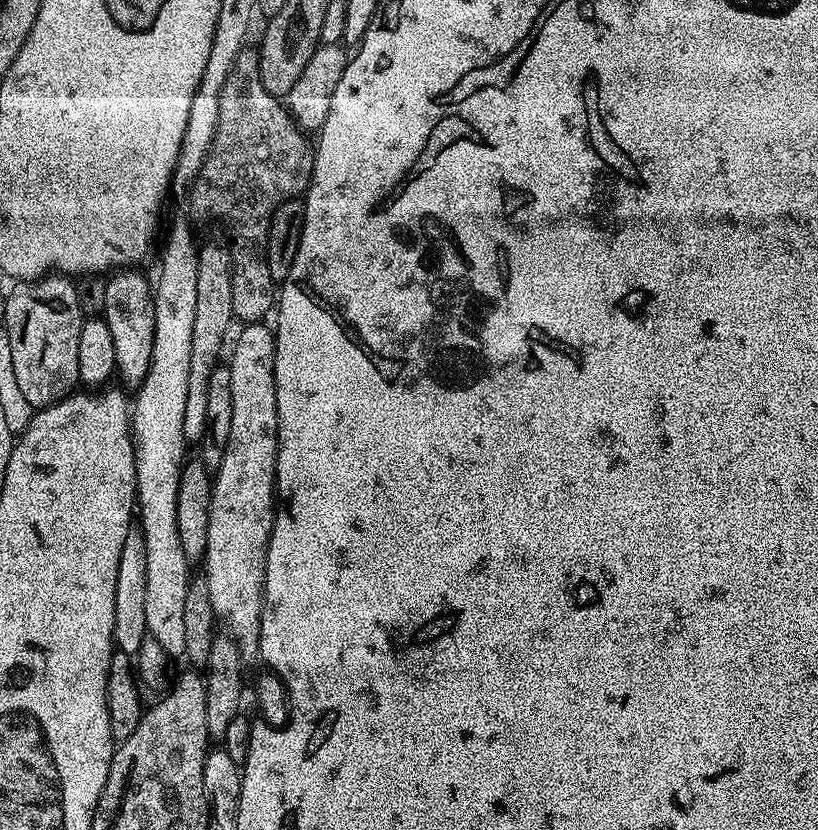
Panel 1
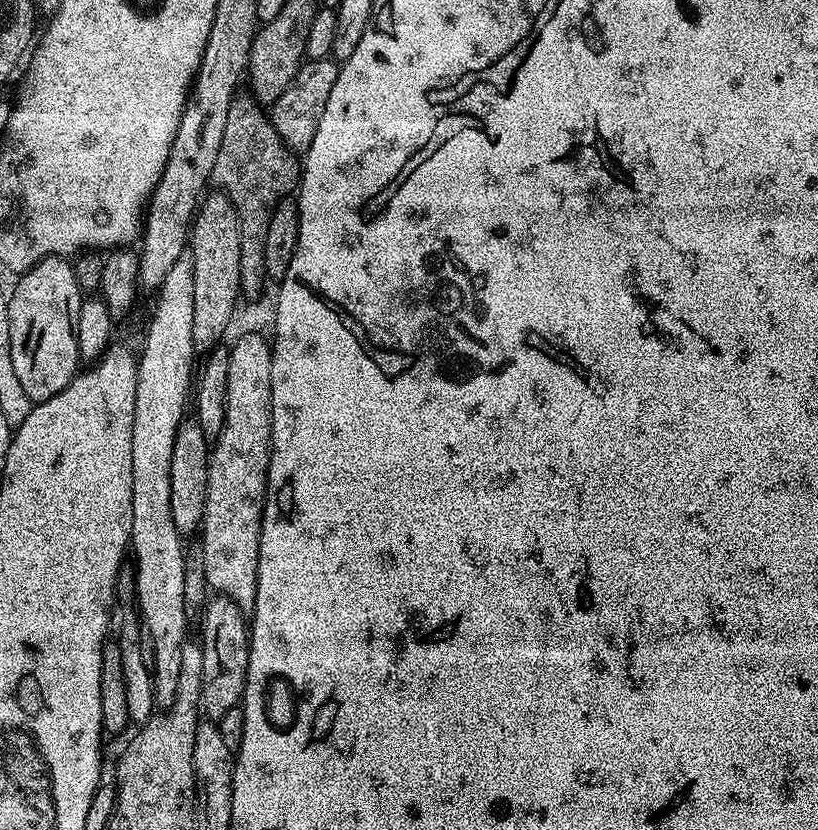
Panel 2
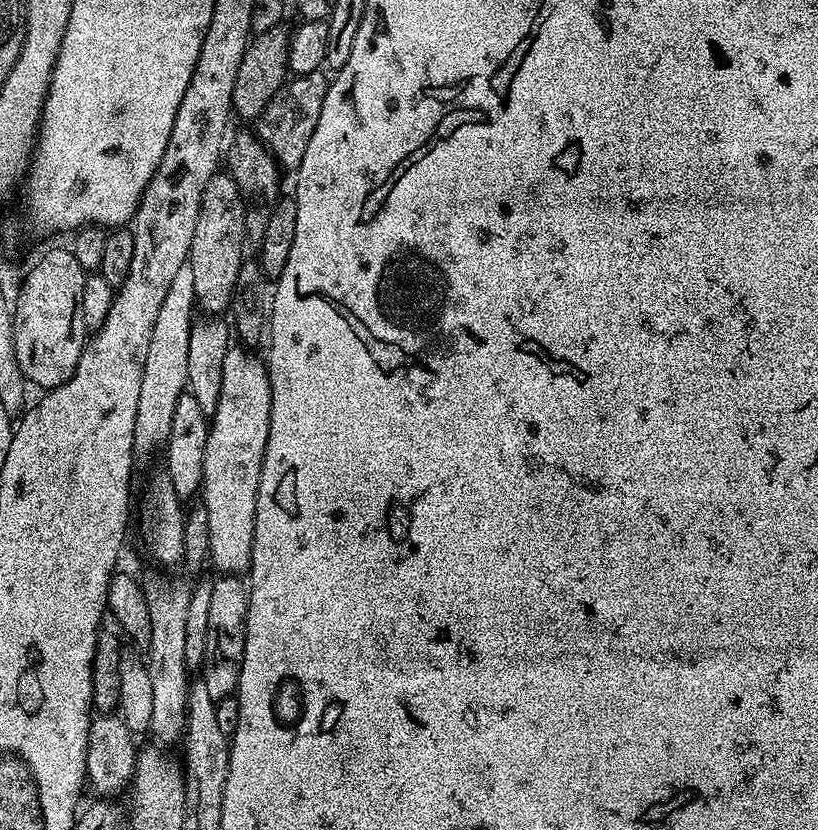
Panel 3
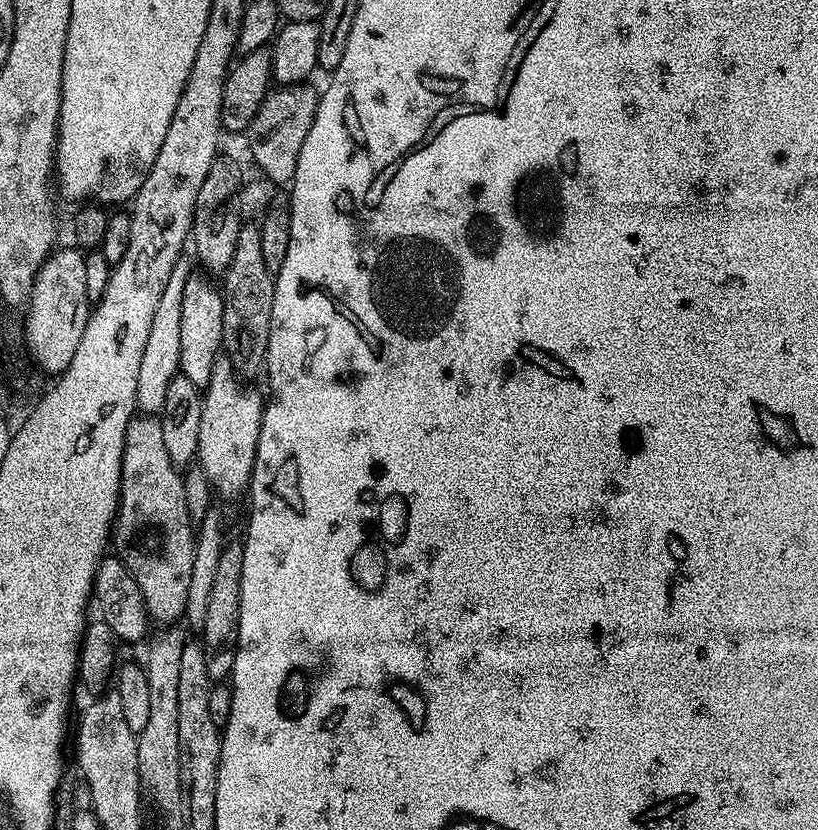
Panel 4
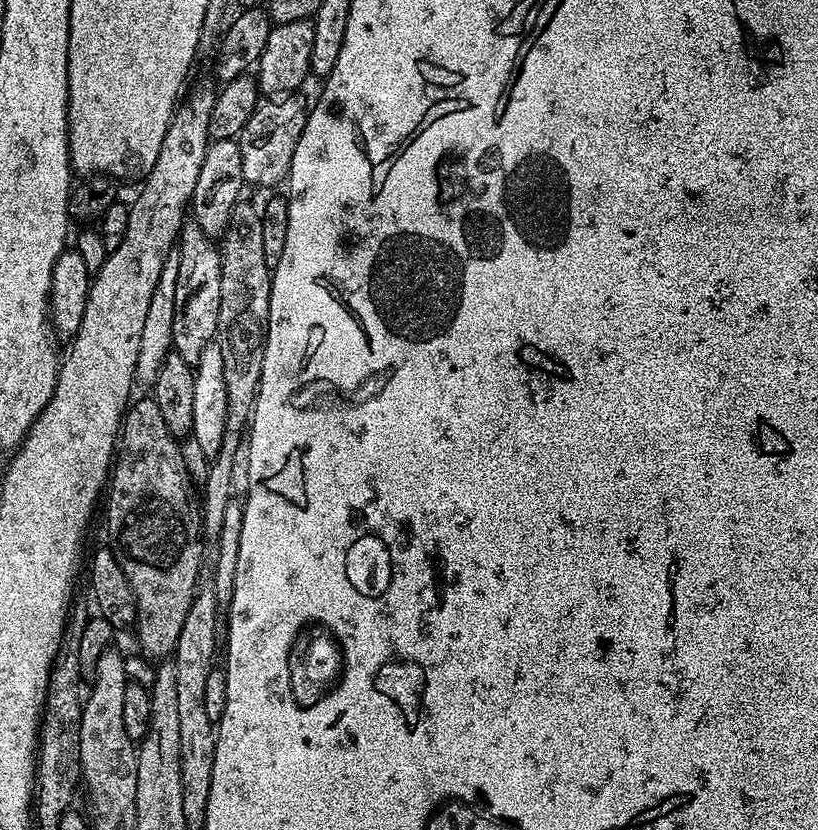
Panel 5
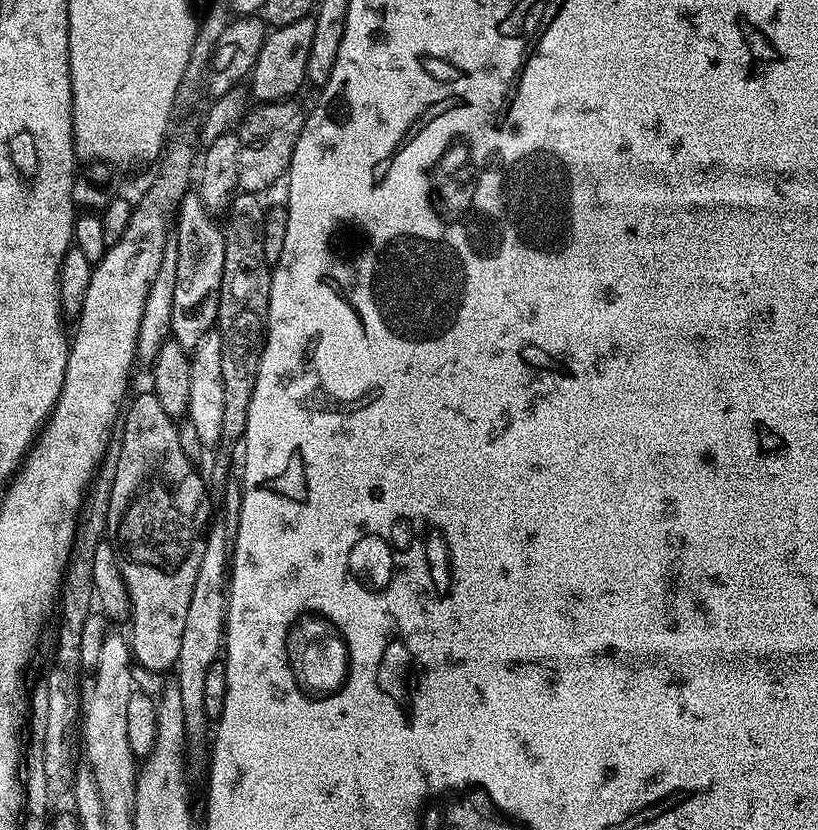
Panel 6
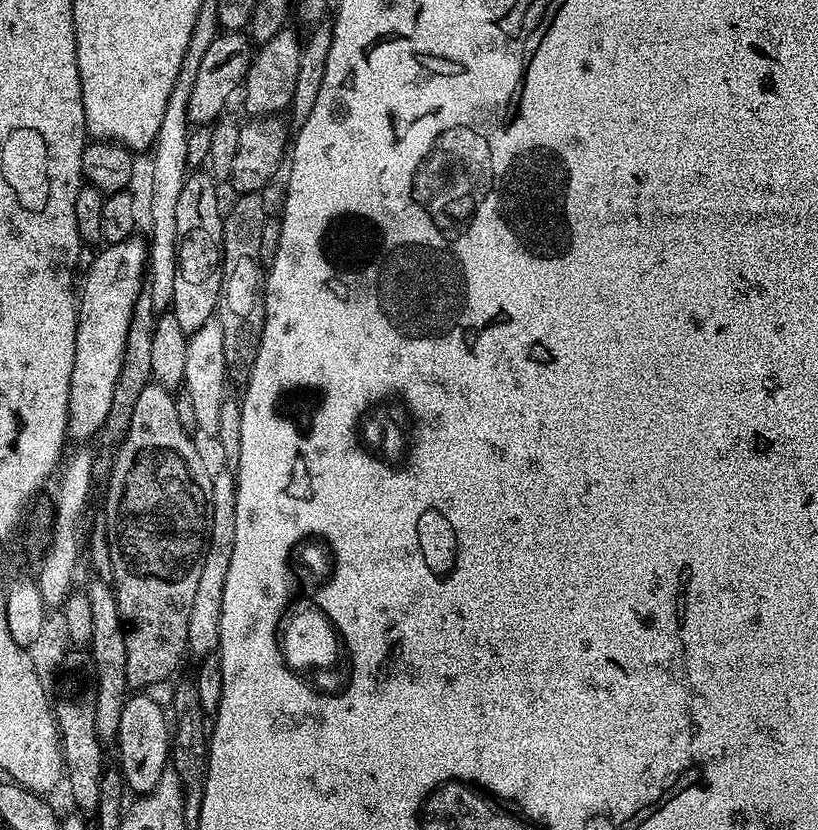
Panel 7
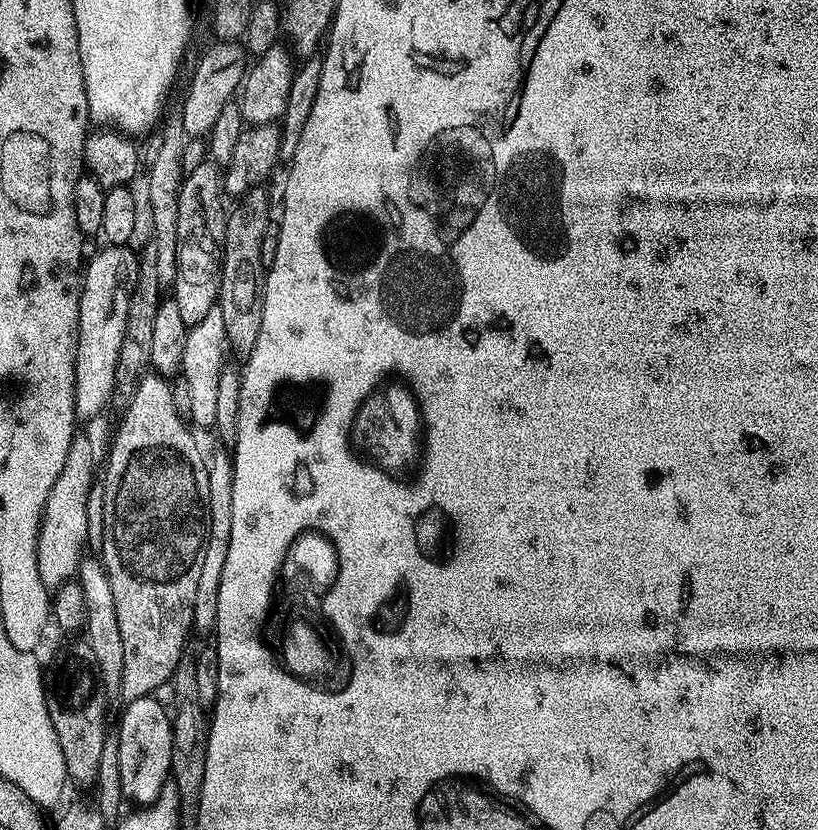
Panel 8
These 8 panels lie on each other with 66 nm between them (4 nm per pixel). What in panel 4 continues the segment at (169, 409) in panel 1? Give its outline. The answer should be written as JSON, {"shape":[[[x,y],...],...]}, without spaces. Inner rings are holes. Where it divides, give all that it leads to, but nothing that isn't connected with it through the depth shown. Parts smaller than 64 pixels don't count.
{"shape":[[[181,262],[174,266],[170,282],[154,310],[154,322],[150,322],[150,335],[146,338],[146,351],[142,353],[142,367],[138,369],[136,391],[136,407],[144,414],[160,413],[162,404],[166,402],[166,386],[170,386],[170,382],[180,371],[182,286],[186,286],[186,278],[190,274],[190,268],[186,264]],[[172,626],[161,636],[152,640],[148,648],[148,657],[142,660],[146,674],[146,683],[150,685],[150,719],[146,730],[138,733],[138,762],[140,763],[140,786],[145,797],[148,796],[168,812],[181,803],[180,799],[180,743],[178,742],[178,673],[182,662],[182,650],[186,637]]]}

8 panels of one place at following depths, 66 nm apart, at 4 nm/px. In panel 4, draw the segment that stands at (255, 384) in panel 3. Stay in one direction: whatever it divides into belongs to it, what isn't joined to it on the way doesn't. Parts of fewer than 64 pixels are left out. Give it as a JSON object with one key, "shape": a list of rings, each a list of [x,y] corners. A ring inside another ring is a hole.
{"shape":[[[221,354],[210,370],[210,382],[203,389],[202,418],[198,429],[198,465],[208,475],[212,488],[228,500],[236,500],[249,491],[252,467],[258,450],[258,434],[264,417],[265,397],[252,388],[243,388],[228,358]]]}

